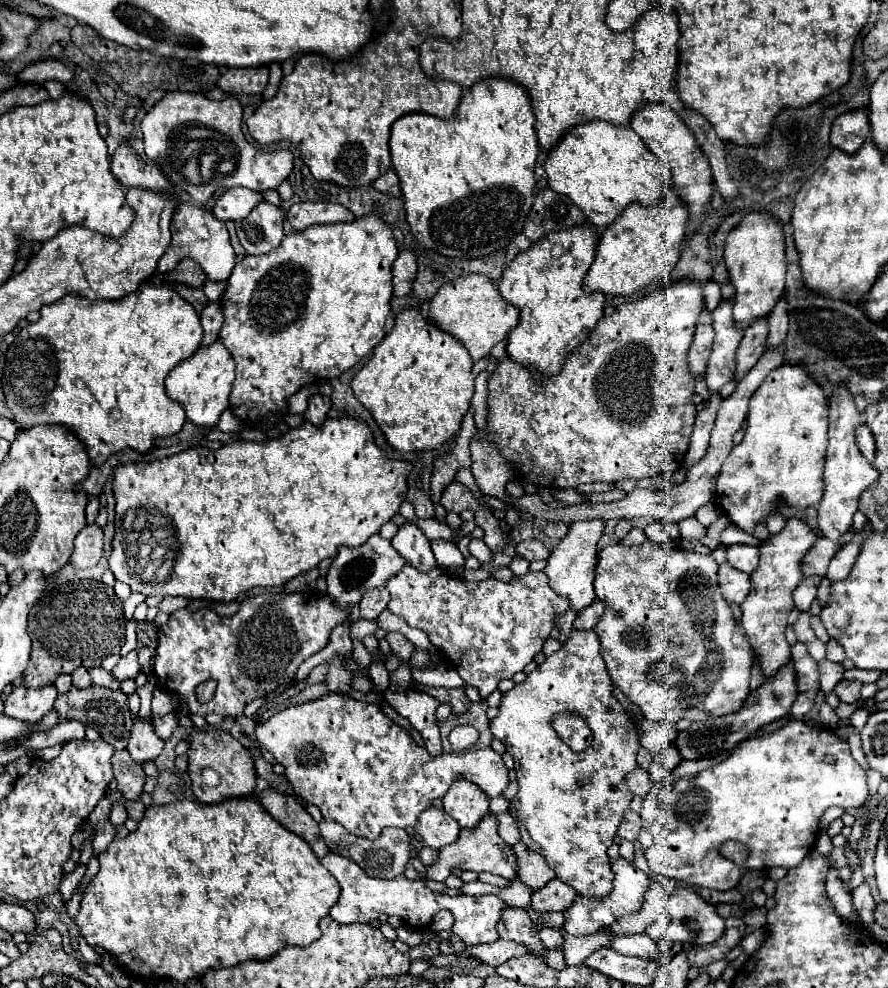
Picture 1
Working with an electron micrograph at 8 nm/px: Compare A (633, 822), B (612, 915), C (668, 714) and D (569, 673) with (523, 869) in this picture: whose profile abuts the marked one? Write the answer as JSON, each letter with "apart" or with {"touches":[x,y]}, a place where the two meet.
{"A":"apart","B":"apart","C":"apart","D":{"touches":[541,855]}}

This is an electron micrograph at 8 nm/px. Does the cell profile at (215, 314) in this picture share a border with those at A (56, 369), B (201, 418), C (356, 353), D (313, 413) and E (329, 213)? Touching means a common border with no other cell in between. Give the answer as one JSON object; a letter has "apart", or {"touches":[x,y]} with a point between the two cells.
{"A":{"touches":[201,329]},"B":{"touches":[210,343]},"C":{"touches":[222,319]},"D":"apart","E":"apart"}

